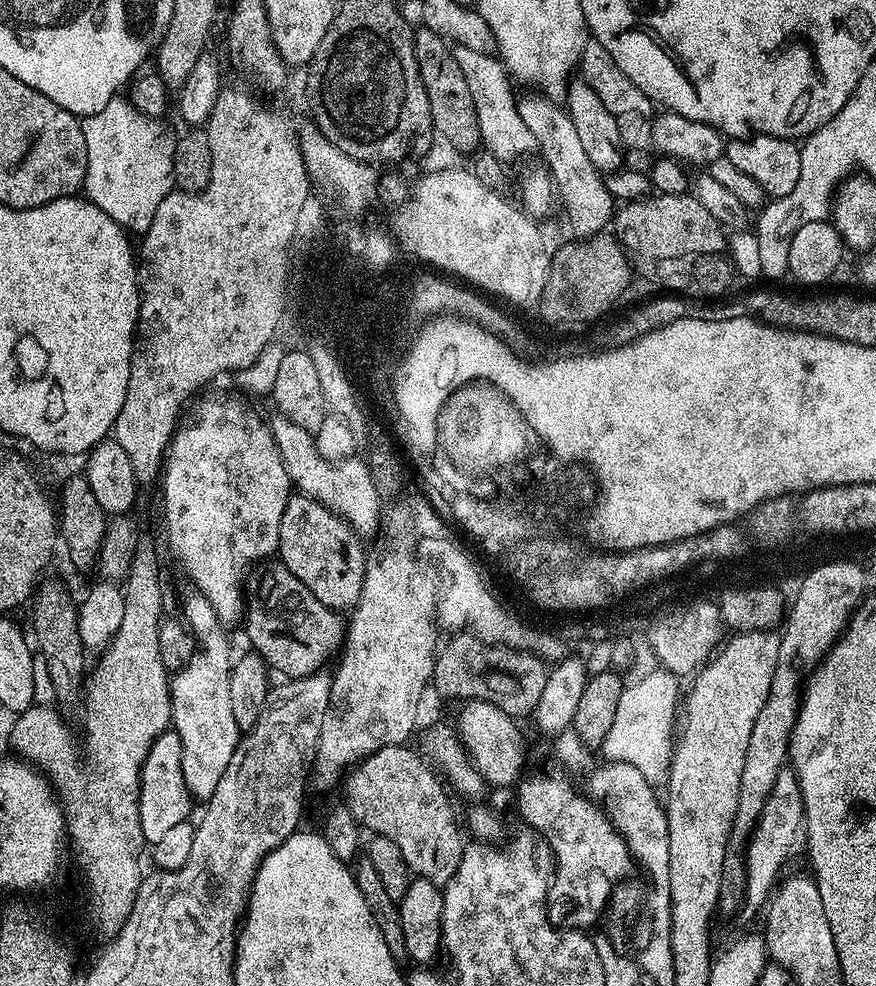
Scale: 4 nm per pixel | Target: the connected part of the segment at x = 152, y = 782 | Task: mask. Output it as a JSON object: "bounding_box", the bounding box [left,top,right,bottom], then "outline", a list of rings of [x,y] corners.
{"bounding_box":[140,730,194,845],"outline":[[[173,730],[164,732],[150,746],[150,754],[146,754],[146,762],[140,768],[140,817],[142,834],[149,845],[158,843],[178,822],[188,820],[188,811],[194,805],[183,780],[182,750],[178,734]]]}

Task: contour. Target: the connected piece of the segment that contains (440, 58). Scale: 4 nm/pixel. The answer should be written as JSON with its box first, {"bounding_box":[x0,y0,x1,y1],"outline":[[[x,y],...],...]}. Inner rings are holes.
{"bounding_box":[412,26,481,154],"outline":[[[423,26],[417,27],[412,33],[414,38],[414,58],[418,58],[418,66],[422,74],[422,86],[426,86],[426,98],[430,98],[430,118],[435,135],[445,136],[448,144],[456,152],[471,154],[481,147],[478,118],[474,114],[474,100],[470,98],[470,89],[466,86],[466,78],[454,59],[449,41],[434,31]]]}

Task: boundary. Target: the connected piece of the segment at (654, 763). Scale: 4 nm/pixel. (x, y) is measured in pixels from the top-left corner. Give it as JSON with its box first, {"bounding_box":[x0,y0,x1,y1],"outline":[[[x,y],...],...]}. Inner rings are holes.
{"bounding_box":[599,670,682,786],"outline":[[[655,670],[645,677],[633,679],[618,698],[618,710],[610,725],[610,734],[602,742],[599,751],[605,761],[614,764],[629,764],[642,774],[653,786],[667,781],[668,767],[672,761],[674,721],[678,716],[678,705],[682,700],[682,684],[665,670]]]}

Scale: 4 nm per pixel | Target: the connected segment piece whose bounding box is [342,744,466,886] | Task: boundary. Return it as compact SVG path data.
M391 744L370 754L343 777L342 802L350 809L361 829L368 831L369 828L369 833L390 838L390 842L398 846L413 877L443 886L450 882L450 878L454 878L466 844L465 841L460 841L460 828L456 825L456 812L452 809L453 797L449 789L442 783L441 777L429 767L425 757L420 756L415 756L404 744Z

